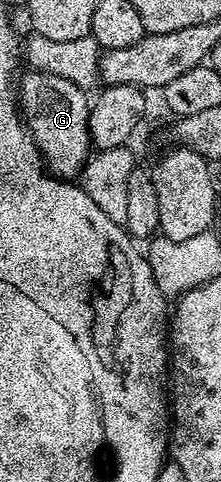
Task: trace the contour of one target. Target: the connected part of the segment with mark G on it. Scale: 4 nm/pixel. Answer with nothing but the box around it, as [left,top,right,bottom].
[19,71,91,178]

